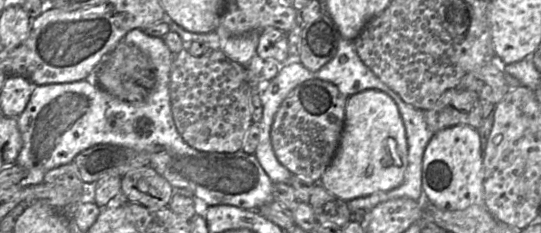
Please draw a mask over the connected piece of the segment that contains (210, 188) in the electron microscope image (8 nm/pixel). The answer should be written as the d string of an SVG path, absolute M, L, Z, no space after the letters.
M135 28L129 31L122 41L137 47L147 56L152 65L155 83L148 90L147 97L142 102L130 103L113 96L93 79L38 85L32 92L25 110L17 118L23 141L17 164L27 171L27 177L19 185L43 183L44 175L49 170L71 163L82 151L98 144L113 144L146 154L150 167L166 179L173 188L190 190L201 207L231 205L247 210L258 210L262 205L275 201L274 183L254 154L247 154L243 150L234 153L204 152L194 149L183 140L175 126L170 102L170 75L174 54L163 38L150 36L143 29Z

